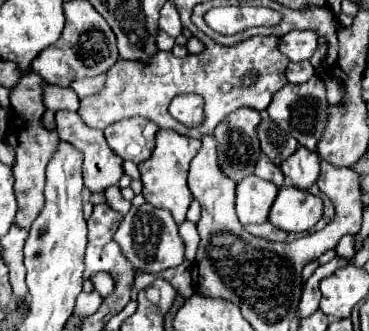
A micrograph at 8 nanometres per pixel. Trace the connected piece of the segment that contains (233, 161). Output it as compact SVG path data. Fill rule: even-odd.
M242 107L224 117L222 123L214 129L220 169L224 171L224 175L234 179L234 183L240 183L242 179L254 175L256 159L262 153L256 139L258 123L260 113Z

